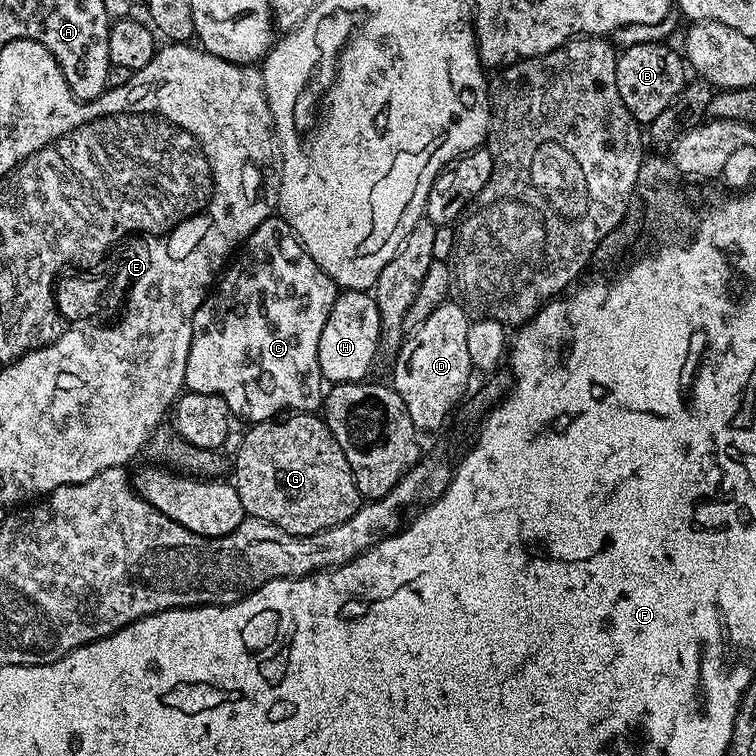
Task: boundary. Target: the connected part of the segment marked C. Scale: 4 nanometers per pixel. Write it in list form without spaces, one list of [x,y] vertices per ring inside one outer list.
[[[269,215],[268,219],[261,222],[248,235],[248,239],[239,245],[238,251],[231,257],[230,263],[219,273],[214,284],[214,290],[209,291],[202,303],[196,308],[196,313],[192,319],[192,341],[190,342],[190,354],[186,362],[184,388],[190,392],[201,392],[202,394],[214,394],[224,397],[233,417],[245,416],[248,422],[271,420],[287,413],[289,410],[319,409],[322,404],[322,388],[320,392],[322,377],[318,366],[318,338],[322,338],[322,326],[326,326],[326,318],[334,306],[337,295],[338,285],[320,269],[318,262],[314,262],[314,258],[310,258],[310,254],[304,249],[304,245],[293,234],[292,227],[279,215]]]

